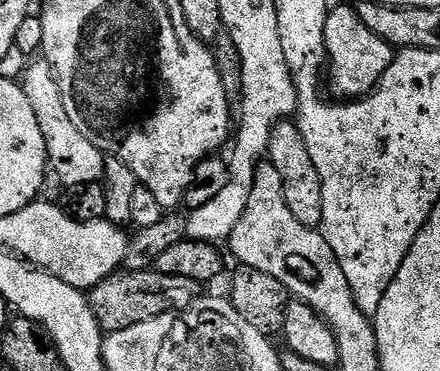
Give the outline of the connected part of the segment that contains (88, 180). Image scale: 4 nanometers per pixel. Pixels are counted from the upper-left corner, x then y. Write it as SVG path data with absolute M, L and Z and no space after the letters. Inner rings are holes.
M36 58L29 63L22 77L22 87L34 115L38 118L42 138L46 138L51 175L56 175L65 189L70 186L101 183L104 178L105 153L97 150L90 138L86 138L86 134L82 134L82 130L78 130L78 126L70 122L70 114L66 114L66 106L62 106L62 94L58 90L58 82L47 60Z

